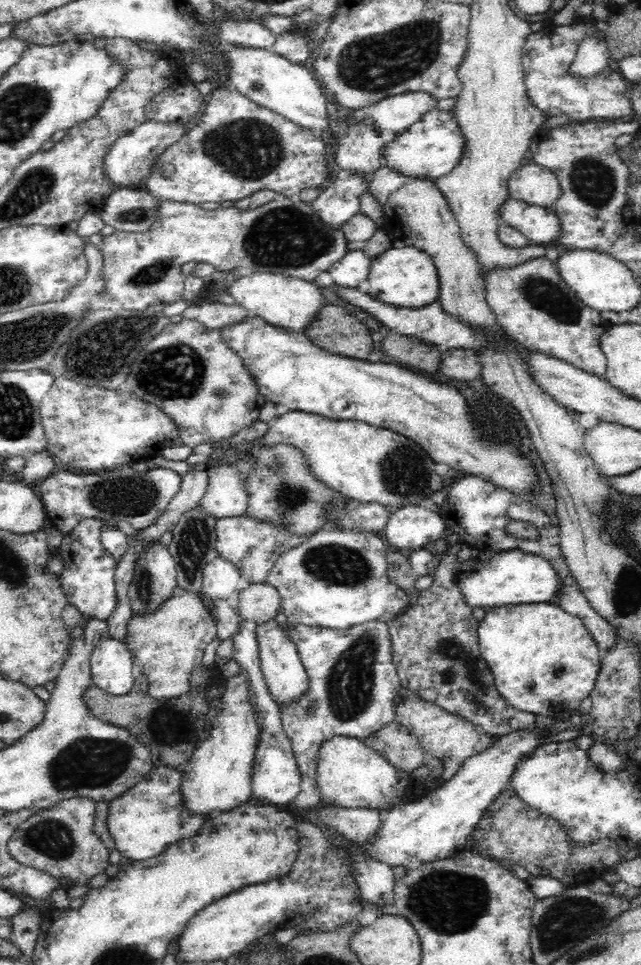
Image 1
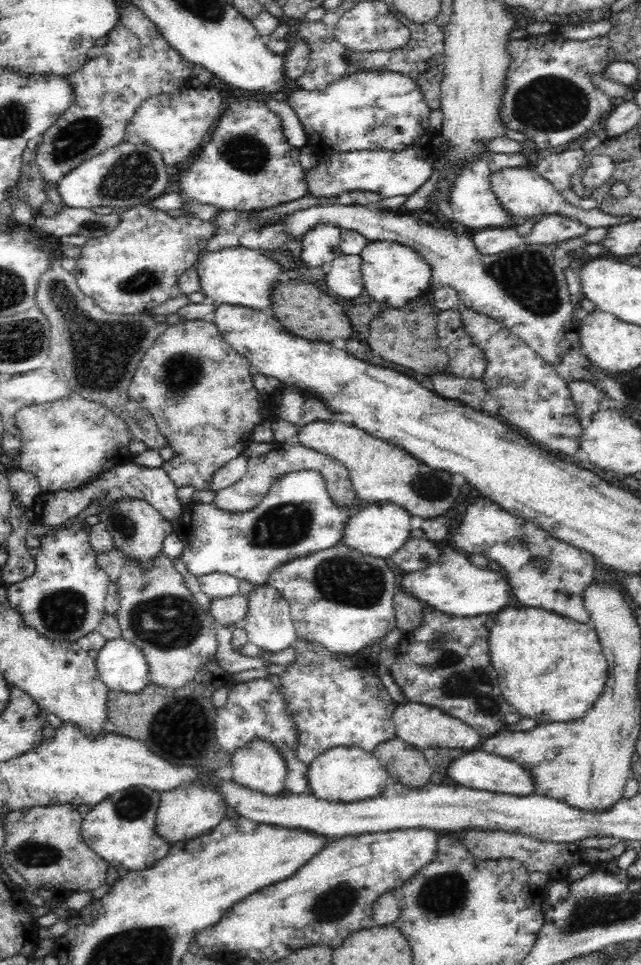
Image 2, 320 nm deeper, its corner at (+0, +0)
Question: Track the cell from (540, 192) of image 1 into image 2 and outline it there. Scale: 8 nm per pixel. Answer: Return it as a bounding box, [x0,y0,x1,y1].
[490,165,568,218]

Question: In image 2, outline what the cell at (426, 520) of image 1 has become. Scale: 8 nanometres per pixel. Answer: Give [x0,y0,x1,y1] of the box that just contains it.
[343,503,412,557]

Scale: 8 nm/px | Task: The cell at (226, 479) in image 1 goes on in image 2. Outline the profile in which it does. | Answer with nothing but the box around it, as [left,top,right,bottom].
[212,442,358,513]

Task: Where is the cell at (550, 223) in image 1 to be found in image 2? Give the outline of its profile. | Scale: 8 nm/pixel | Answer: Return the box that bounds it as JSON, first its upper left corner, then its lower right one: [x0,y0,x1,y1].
[448,152,524,230]

